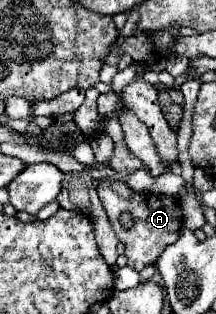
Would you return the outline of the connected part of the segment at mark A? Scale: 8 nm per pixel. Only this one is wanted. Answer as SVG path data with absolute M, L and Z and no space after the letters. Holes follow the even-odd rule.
M101 182L97 186L97 194L99 194L99 200L103 202L103 208L107 212L107 218L111 222L117 238L127 246L125 256L129 258L129 266L133 270L141 272L145 266L153 264L159 258L159 254L179 238L181 226L183 226L183 216L181 216L181 204L177 198L165 196L165 194L137 194L137 192L133 192L131 198L121 198L113 192L109 182ZM121 212L131 212L135 216L133 228L127 230L119 224L117 216Z

